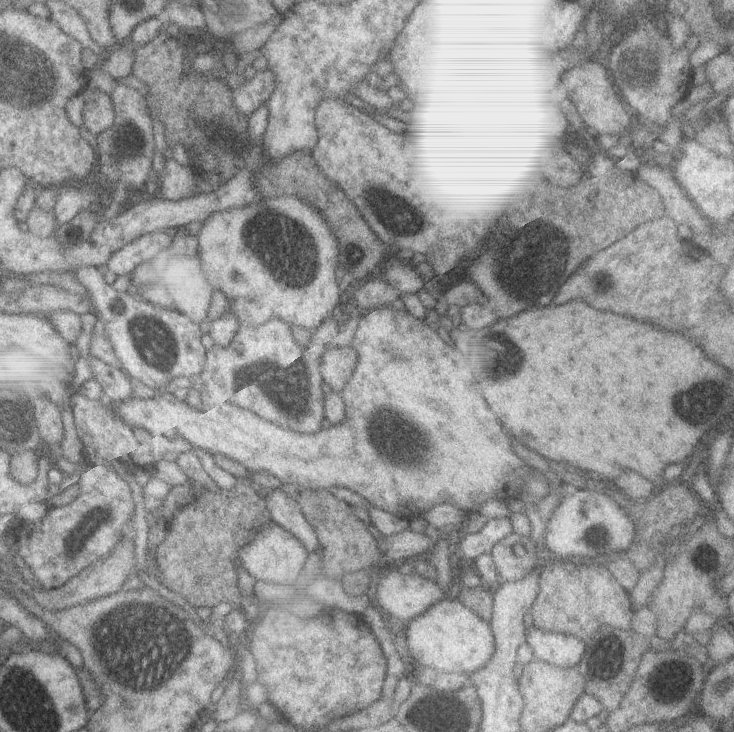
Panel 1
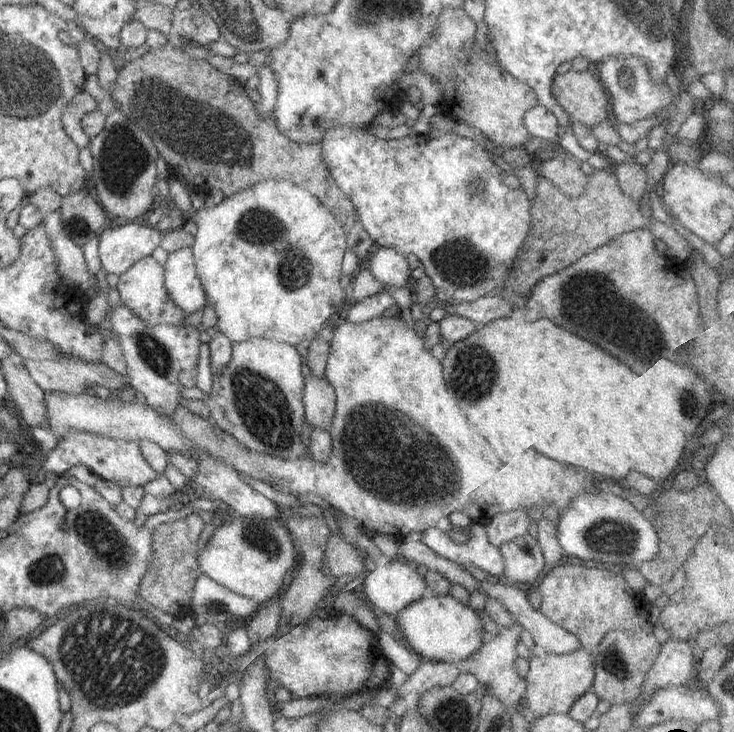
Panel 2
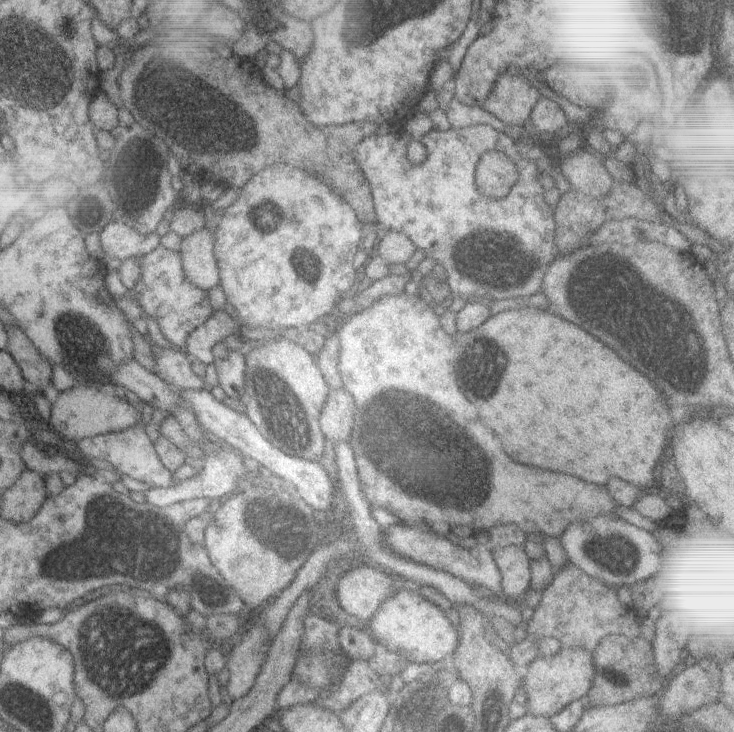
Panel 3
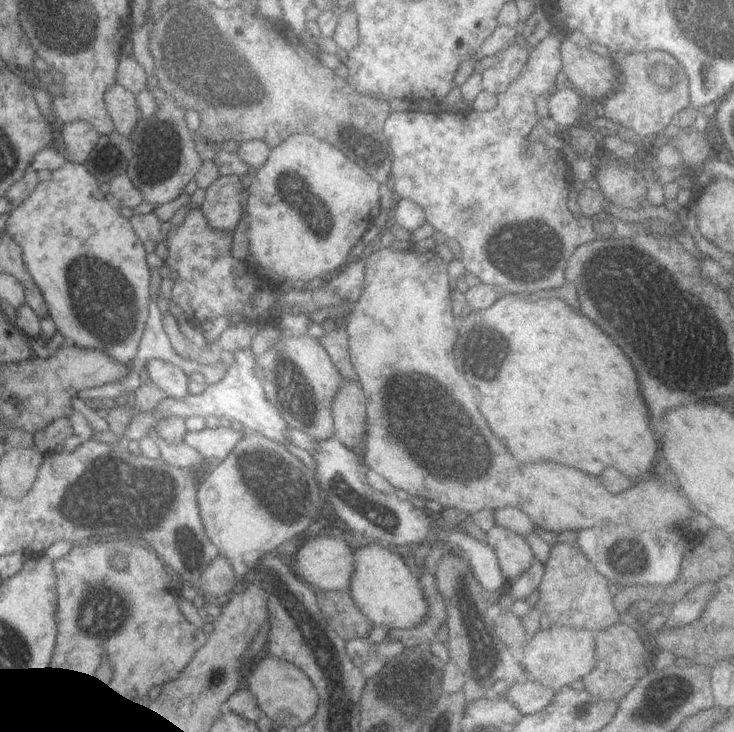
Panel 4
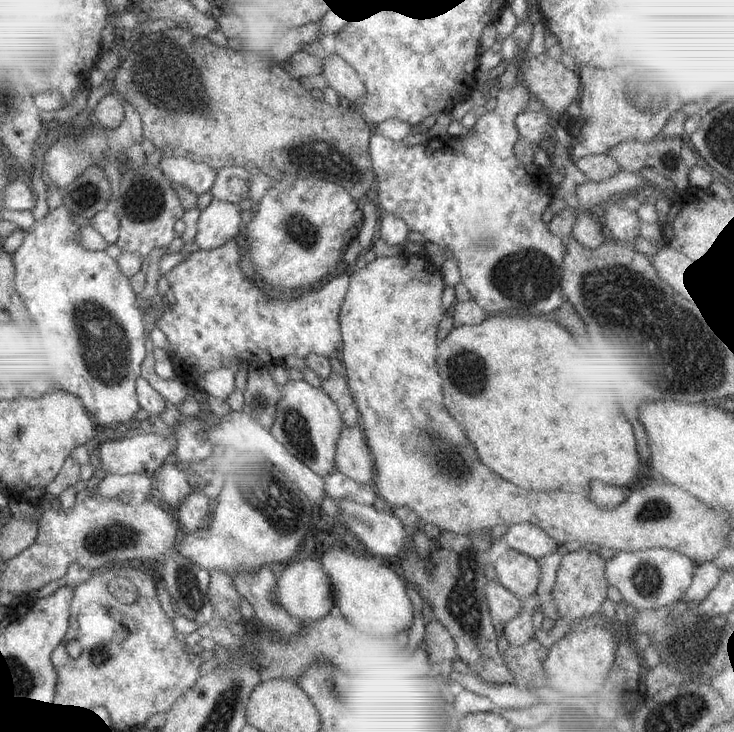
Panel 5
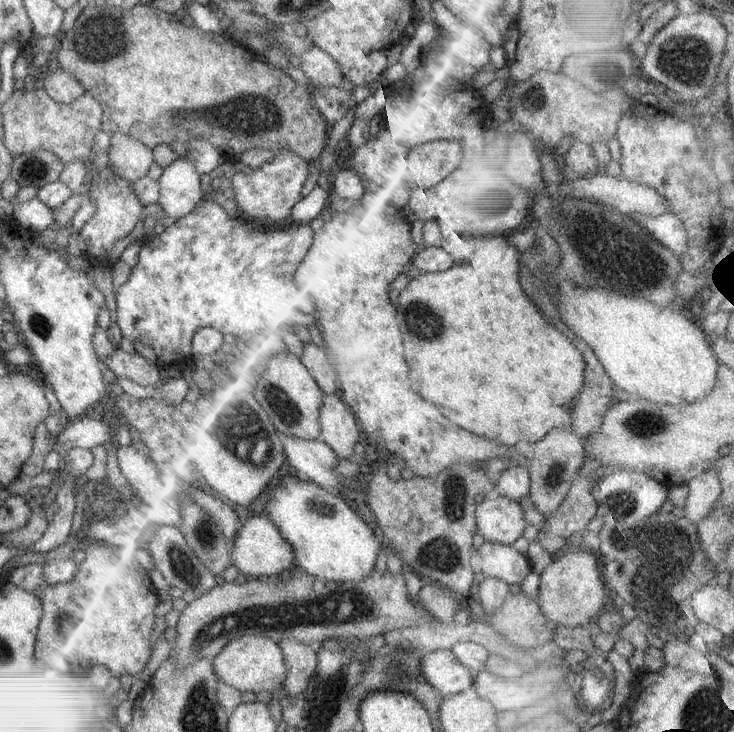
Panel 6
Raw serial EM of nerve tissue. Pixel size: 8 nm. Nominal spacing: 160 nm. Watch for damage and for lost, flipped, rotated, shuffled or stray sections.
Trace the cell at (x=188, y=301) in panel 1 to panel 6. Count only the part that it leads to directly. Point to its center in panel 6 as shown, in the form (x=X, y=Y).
(x=180, y=192)

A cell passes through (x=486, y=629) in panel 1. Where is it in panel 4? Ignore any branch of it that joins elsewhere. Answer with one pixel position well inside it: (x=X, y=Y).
(x=389, y=594)

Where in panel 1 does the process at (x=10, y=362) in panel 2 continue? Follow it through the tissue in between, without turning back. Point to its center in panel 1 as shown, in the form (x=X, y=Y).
(x=47, y=414)

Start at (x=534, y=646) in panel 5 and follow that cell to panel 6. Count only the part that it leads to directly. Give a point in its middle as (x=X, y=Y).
(x=523, y=622)

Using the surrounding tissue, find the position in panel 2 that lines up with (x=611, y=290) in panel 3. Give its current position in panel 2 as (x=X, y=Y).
(x=598, y=299)

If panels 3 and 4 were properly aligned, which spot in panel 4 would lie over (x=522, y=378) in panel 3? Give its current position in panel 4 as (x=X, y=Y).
(x=529, y=364)

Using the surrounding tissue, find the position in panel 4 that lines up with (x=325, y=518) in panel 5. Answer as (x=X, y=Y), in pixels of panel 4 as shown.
(x=326, y=490)

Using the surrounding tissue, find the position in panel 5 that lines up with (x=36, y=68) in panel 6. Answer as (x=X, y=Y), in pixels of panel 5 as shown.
(x=84, y=92)

